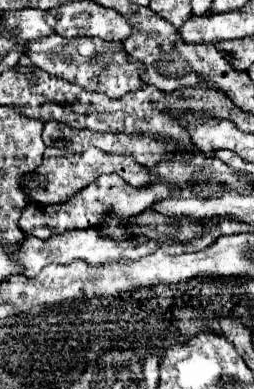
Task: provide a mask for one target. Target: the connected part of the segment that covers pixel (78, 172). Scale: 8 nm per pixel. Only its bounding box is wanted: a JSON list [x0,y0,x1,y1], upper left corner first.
[26,148,156,204]

